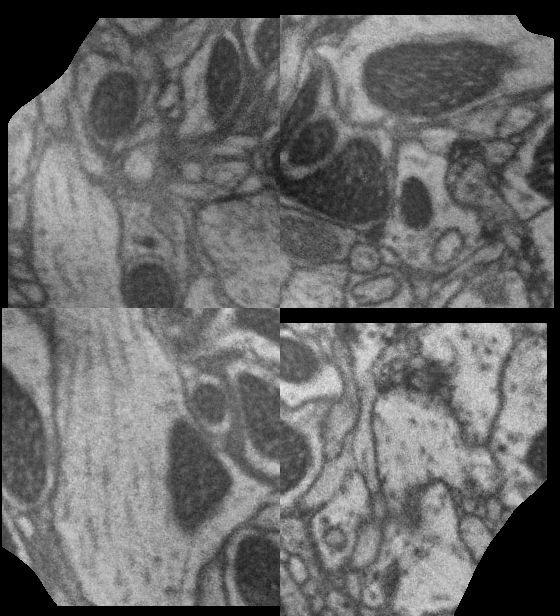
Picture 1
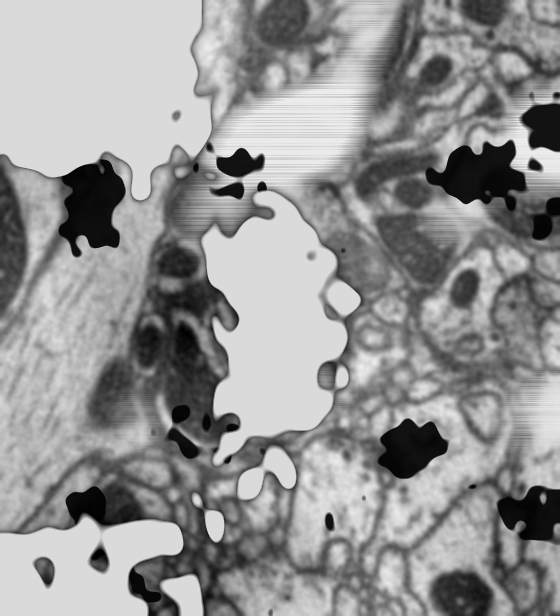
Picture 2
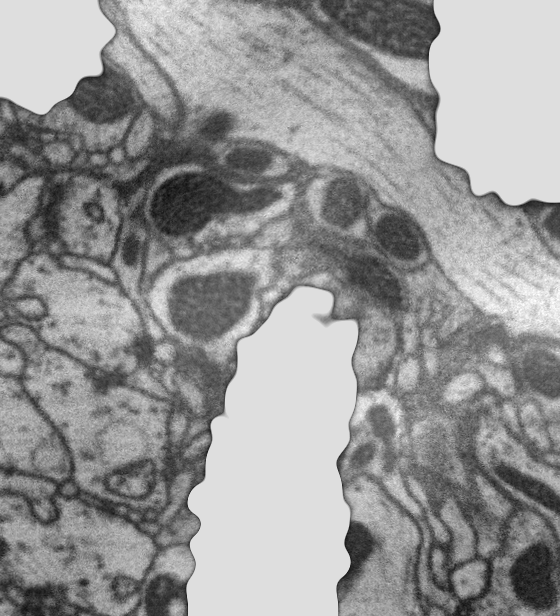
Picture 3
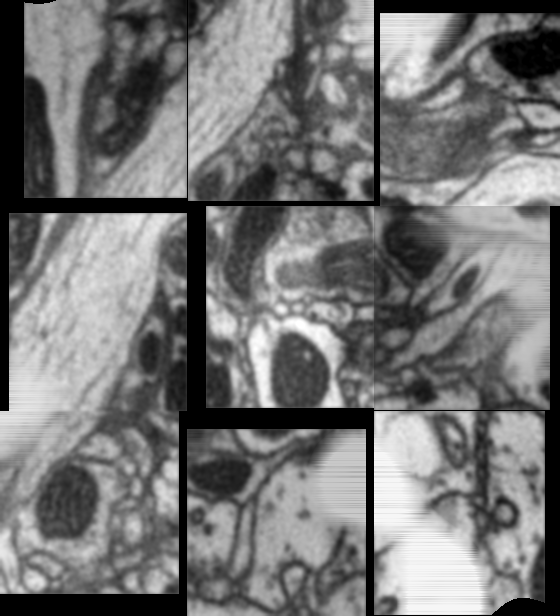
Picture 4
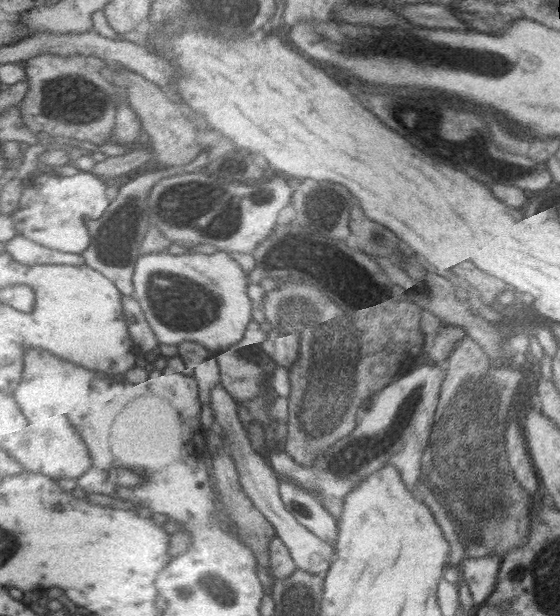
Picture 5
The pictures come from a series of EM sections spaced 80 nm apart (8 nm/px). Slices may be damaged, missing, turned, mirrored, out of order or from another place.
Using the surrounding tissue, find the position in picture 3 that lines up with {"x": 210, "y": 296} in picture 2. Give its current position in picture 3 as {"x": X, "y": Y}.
{"x": 295, "y": 235}

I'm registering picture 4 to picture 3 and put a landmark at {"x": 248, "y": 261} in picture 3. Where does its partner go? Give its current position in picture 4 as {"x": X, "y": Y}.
{"x": 254, "y": 323}

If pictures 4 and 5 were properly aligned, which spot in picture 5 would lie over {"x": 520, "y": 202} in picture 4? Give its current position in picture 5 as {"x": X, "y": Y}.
{"x": 385, "y": 545}

